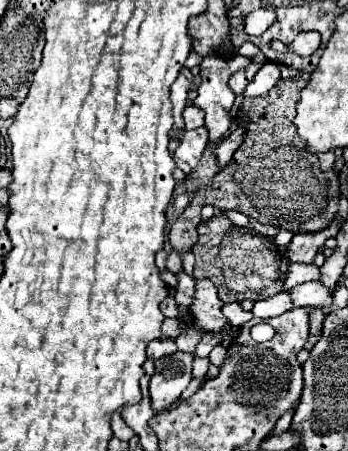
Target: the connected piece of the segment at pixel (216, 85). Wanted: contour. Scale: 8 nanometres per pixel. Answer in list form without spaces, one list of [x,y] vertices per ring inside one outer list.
[[[233,51],[231,55],[223,55],[223,53],[211,53],[207,57],[203,57],[201,61],[201,85],[197,89],[197,97],[195,97],[195,107],[203,109],[205,111],[205,127],[209,131],[209,139],[213,143],[219,141],[219,137],[223,137],[227,131],[229,131],[229,125],[231,125],[231,117],[229,117],[229,109],[233,107],[233,101],[235,101],[235,93],[229,89],[229,77],[237,71],[248,67],[252,63],[252,60],[239,55],[237,51]]]

